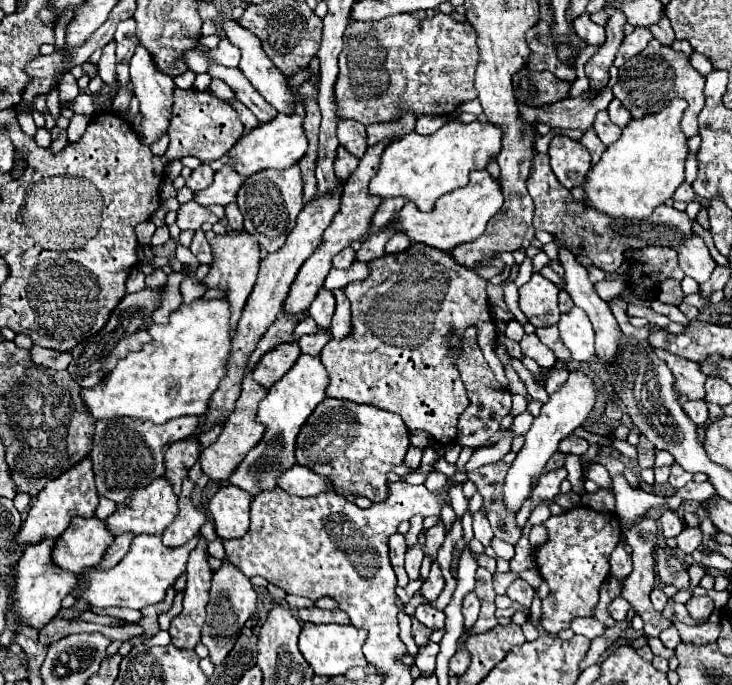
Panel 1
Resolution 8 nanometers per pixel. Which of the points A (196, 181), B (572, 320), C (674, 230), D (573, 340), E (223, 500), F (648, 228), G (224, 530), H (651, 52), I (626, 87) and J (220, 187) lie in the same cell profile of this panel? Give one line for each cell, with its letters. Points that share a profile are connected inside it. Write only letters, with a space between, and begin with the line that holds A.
A
B D
C F
E G
H I
J

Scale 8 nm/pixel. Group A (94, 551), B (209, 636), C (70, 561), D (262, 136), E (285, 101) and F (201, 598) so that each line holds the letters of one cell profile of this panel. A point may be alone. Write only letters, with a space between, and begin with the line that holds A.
A C
B
D
E
F

